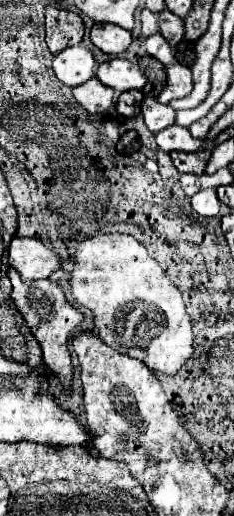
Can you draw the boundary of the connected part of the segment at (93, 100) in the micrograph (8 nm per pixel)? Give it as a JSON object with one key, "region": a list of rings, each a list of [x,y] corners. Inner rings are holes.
{"region":[[[93,77],[87,83],[73,87],[73,95],[89,113],[105,113],[113,105],[115,91],[103,87],[103,83],[99,83],[99,79]]]}

